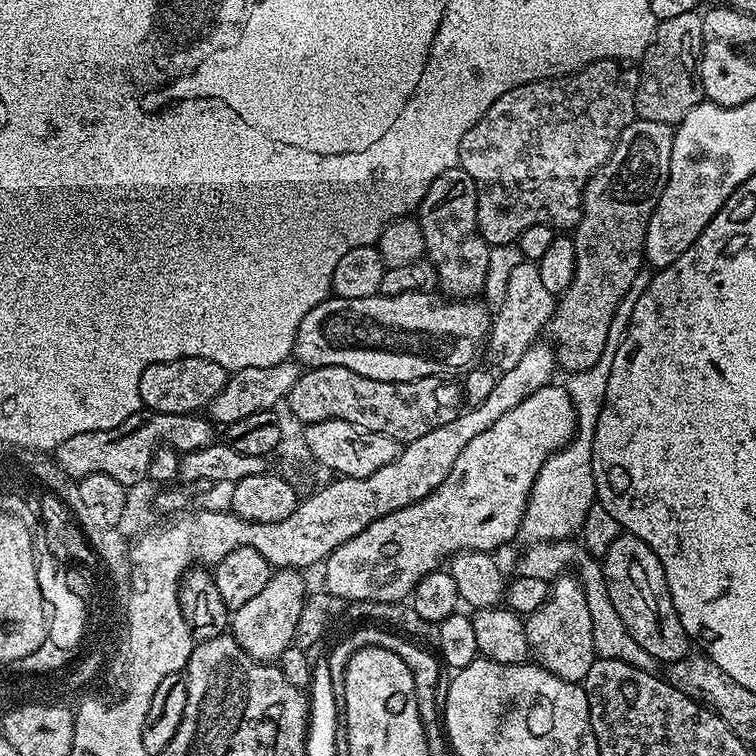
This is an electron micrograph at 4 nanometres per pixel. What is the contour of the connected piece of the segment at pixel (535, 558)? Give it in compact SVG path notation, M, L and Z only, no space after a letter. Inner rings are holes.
M571 538L564 540L541 540L529 543L527 545L529 548L520 556L519 575L526 578L542 578L551 582L557 576L571 570L576 579L580 581L586 594L586 606L590 608L590 622L592 623L594 650L597 657L601 660L626 662L638 670L656 672L658 662L650 654L646 654L646 650L642 650L642 646L638 646L638 642L634 642L630 630L626 630L622 618L618 618L618 610L614 610L614 602L610 602L610 594L604 581L604 570L601 561L597 557L595 560L586 549L579 548L575 544L576 542L575 539Z

